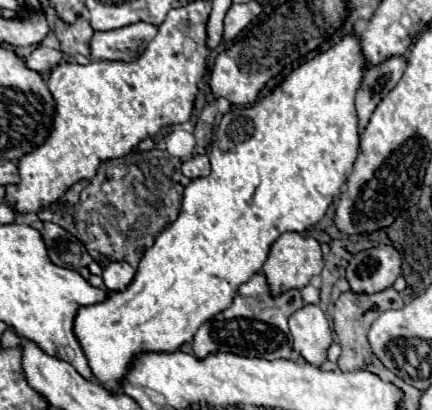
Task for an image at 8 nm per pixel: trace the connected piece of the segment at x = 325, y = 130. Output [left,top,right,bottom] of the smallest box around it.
[74,32,366,390]

